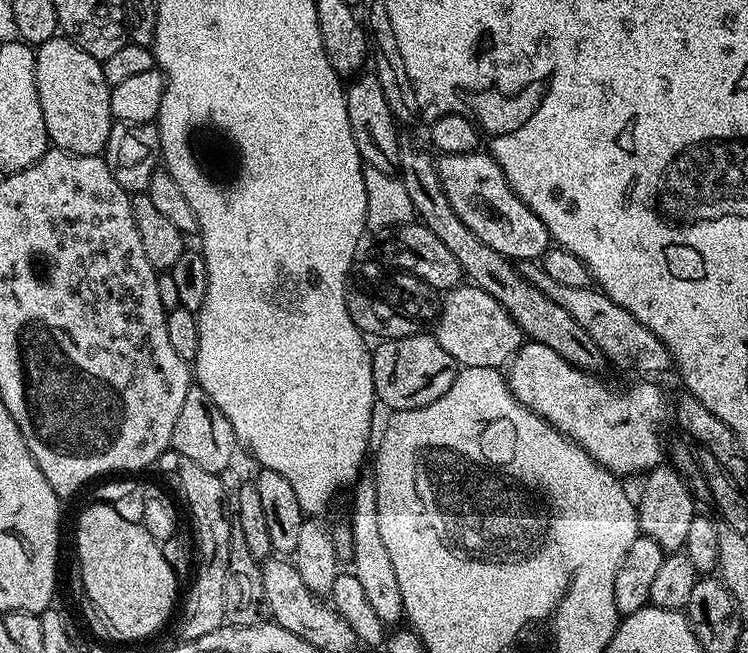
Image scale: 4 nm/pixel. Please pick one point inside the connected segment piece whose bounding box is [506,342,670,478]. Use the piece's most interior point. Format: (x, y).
(621, 430)

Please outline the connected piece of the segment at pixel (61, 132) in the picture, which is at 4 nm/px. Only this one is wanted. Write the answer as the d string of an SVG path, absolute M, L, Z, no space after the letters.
M60 34L39 44L35 54L38 102L42 102L49 141L74 154L101 155L114 123L110 108L112 89L106 82L103 63Z

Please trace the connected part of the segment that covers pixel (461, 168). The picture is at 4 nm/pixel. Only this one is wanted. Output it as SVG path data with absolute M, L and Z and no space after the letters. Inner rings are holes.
M487 151L445 152L437 159L436 169L458 218L462 218L462 222L466 222L490 250L498 250L498 254L513 262L536 262L548 251L550 235L547 226L513 190L498 162Z

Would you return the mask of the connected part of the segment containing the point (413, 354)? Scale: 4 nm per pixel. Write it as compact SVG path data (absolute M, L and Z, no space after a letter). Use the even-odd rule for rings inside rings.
M424 335L380 340L372 352L372 391L377 401L392 412L430 406L454 386L458 371L455 358L442 350L435 335Z

